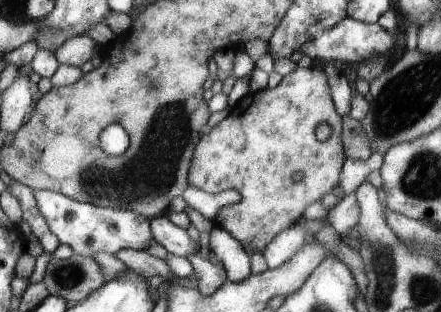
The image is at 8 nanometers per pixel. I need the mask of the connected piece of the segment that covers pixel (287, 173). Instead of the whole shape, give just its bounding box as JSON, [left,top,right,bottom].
[187,65,346,256]

